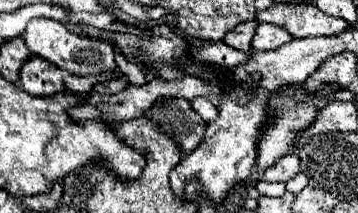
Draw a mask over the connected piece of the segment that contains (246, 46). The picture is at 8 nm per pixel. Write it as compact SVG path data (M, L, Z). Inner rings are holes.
M245 21L243 25L237 25L231 33L225 35L223 43L233 47L233 49L239 49L239 51L245 51L249 53L251 51L251 37L255 33L255 27L257 27L257 21Z

